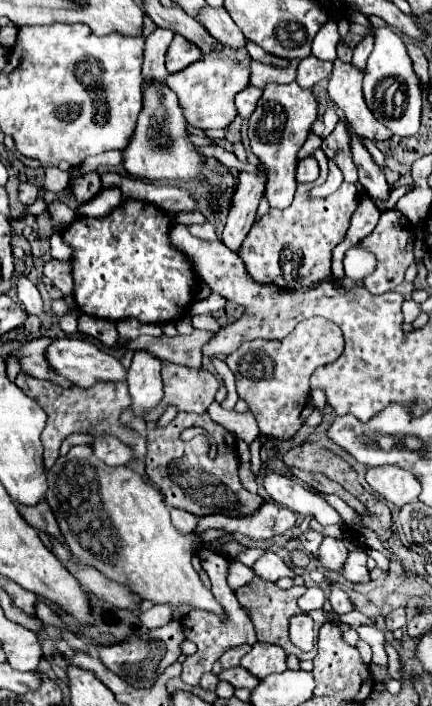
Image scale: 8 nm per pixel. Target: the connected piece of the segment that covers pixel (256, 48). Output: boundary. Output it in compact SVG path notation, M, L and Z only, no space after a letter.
M248 41L248 43L246 43L246 49L248 49L248 53L250 53L250 57L252 57L254 61L268 63L268 65L274 65L274 67L286 67L286 65L288 65L288 61L286 61L286 59L266 53L260 45L256 45L256 43L252 43L252 41Z

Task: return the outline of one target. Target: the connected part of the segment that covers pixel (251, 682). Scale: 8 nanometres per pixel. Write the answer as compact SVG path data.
M236 665L236 667L230 667L230 669L224 669L220 675L218 675L220 681L228 681L230 685L234 687L246 687L246 689L254 689L256 683L260 683L256 677L252 677L244 667Z

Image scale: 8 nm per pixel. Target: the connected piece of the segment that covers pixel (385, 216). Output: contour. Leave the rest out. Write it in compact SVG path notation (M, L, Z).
M390 209L380 215L376 229L366 239L362 239L362 245L370 253L374 253L378 259L376 271L364 279L364 287L370 293L382 295L386 291L394 291L404 281L404 273L414 261L414 233L412 231L414 231L414 225L410 223L410 219L404 213L400 213L398 209Z

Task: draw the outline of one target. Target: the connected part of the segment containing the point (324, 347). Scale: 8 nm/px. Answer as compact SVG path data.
M324 317L302 321L284 341L254 339L242 343L226 357L238 385L238 395L250 405L262 435L270 439L290 439L302 427L300 413L310 399L310 375L318 365L332 363L344 349L344 337L336 323Z

